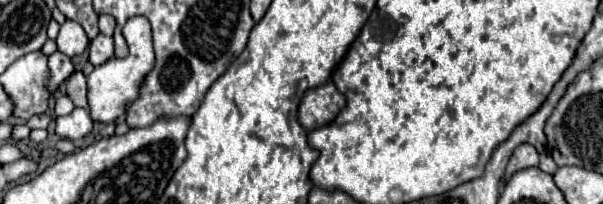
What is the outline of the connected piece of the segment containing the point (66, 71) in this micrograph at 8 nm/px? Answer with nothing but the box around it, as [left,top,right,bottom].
[48,52,74,94]

